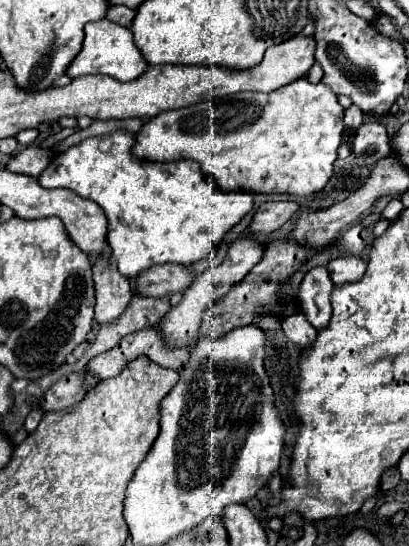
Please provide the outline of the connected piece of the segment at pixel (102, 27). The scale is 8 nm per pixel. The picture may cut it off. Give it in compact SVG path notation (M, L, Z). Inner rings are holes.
M102 18L98 22L88 22L84 32L86 32L86 38L84 38L84 46L82 46L80 54L86 56L84 48L88 48L92 52L92 70L94 70L92 74L108 74L120 82L130 82L146 70L148 64L134 44L134 36L132 36L130 28L124 28L116 22L108 22L106 18Z

